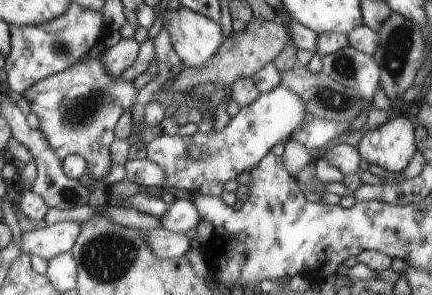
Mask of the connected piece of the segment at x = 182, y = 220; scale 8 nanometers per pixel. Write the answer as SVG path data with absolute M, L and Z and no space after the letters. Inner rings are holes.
M179 199L167 205L166 213L159 217L160 226L174 233L185 233L201 220L198 208L189 199Z

